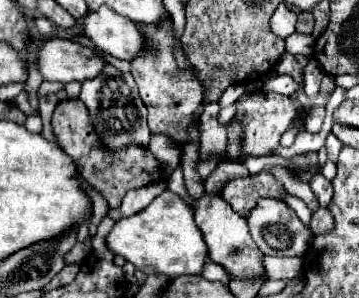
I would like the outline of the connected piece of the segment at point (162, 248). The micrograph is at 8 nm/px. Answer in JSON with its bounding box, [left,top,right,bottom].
[107,190,209,280]

